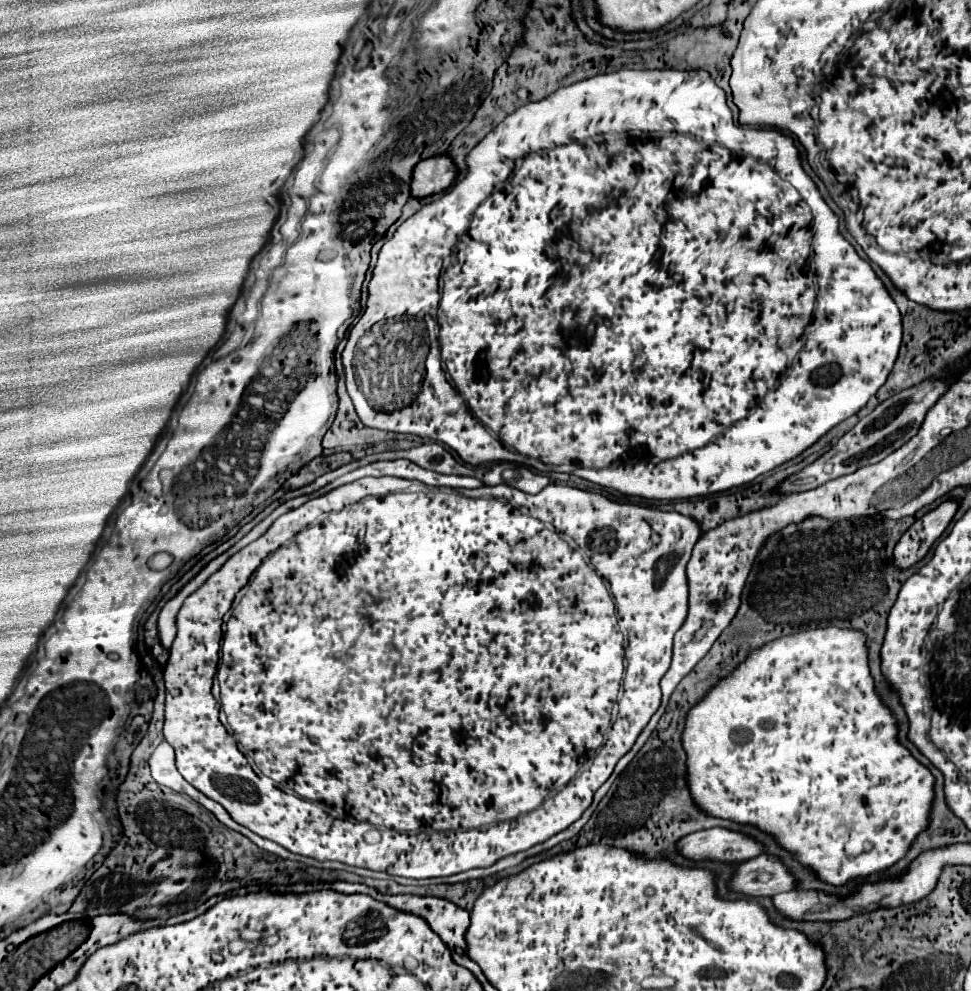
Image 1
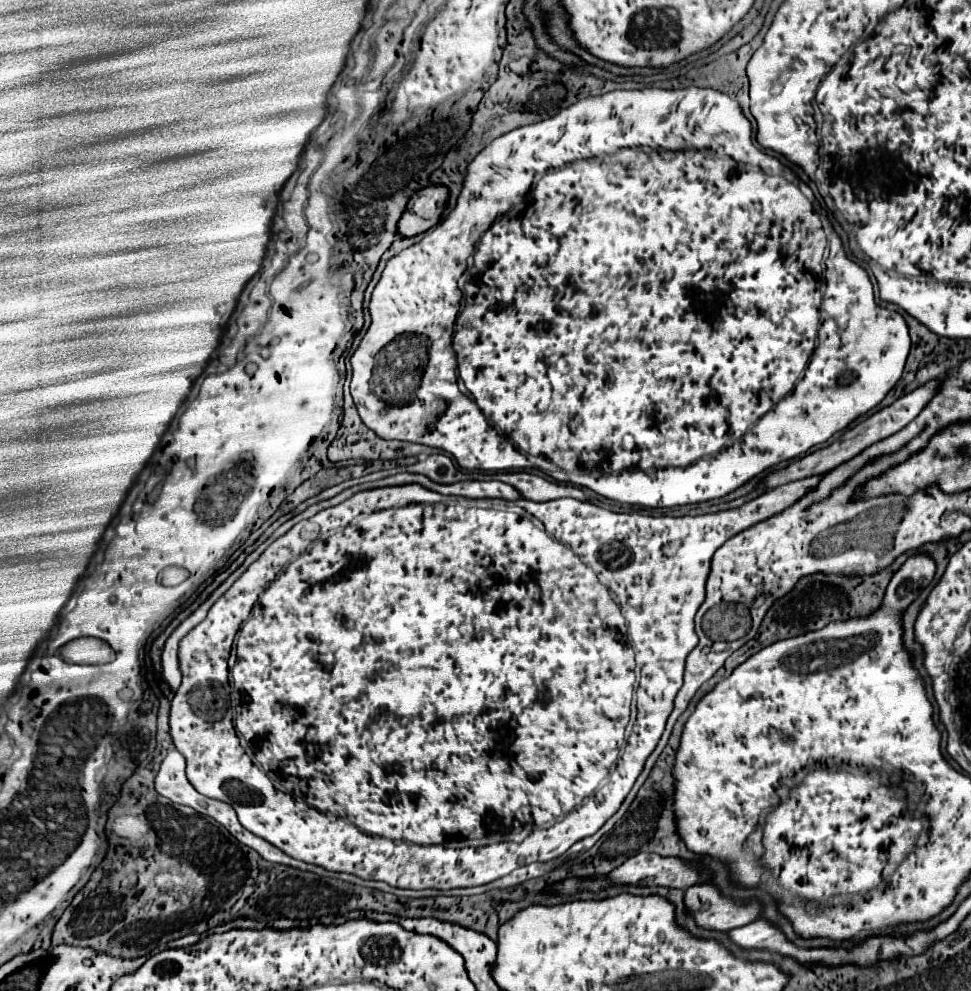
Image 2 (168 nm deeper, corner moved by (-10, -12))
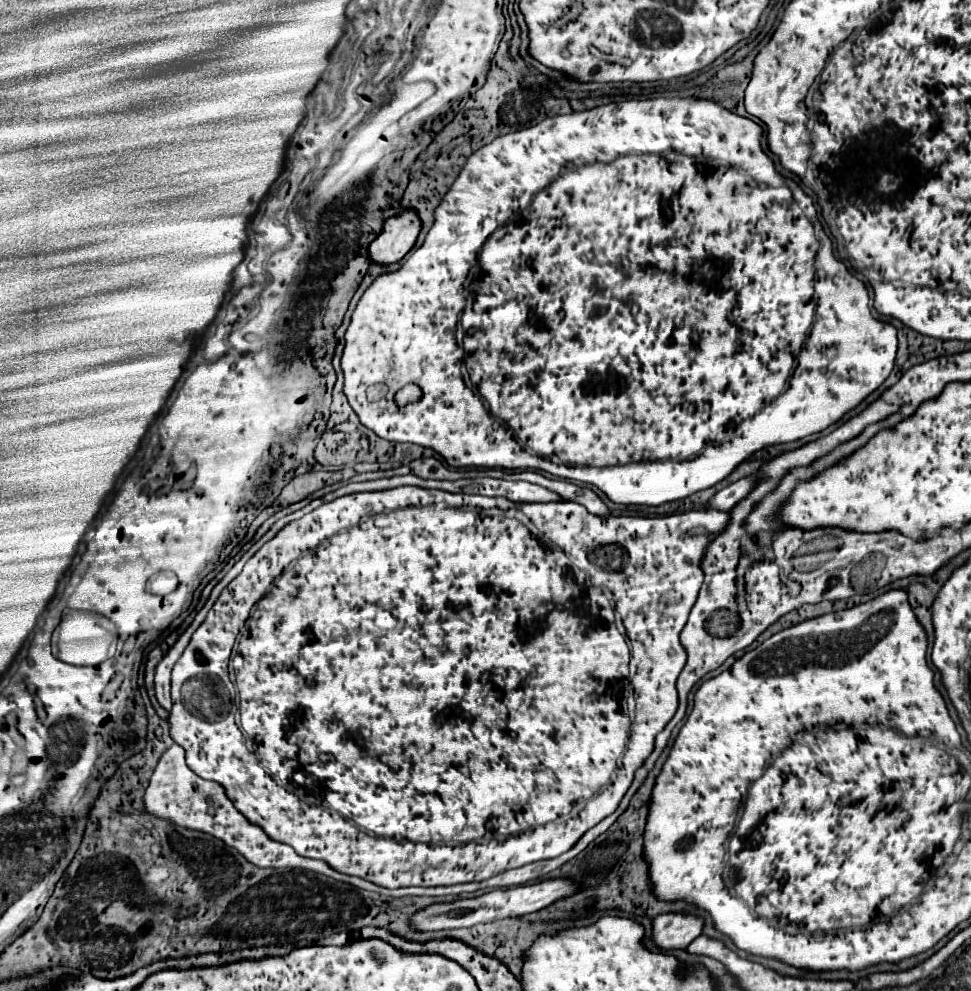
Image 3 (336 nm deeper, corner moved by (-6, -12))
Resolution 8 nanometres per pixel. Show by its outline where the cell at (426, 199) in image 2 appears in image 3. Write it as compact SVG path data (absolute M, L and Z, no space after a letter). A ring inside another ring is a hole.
M403 210L385 222L381 234L369 244L369 258L375 264L399 262L415 244L421 232L421 220L415 210Z

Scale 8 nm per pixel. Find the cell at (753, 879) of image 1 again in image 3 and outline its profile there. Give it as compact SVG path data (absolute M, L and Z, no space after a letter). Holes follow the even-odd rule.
M661 914L653 918L651 940L661 950L687 948L703 928L703 920L691 914Z

